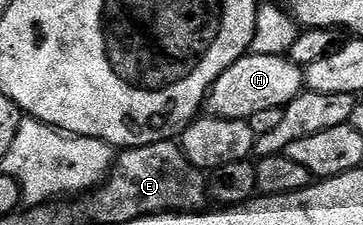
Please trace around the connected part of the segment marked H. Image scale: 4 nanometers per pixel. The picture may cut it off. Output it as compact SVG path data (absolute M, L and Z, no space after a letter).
M251 52L239 58L218 80L208 92L206 106L218 118L242 118L247 120L254 112L262 112L266 108L286 107L305 89L304 72L301 67L292 63L291 58L275 54L274 56L258 56Z

